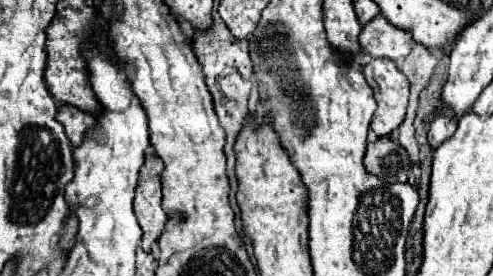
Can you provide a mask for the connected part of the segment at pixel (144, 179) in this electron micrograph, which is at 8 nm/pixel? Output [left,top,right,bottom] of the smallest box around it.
[135,156,169,252]

